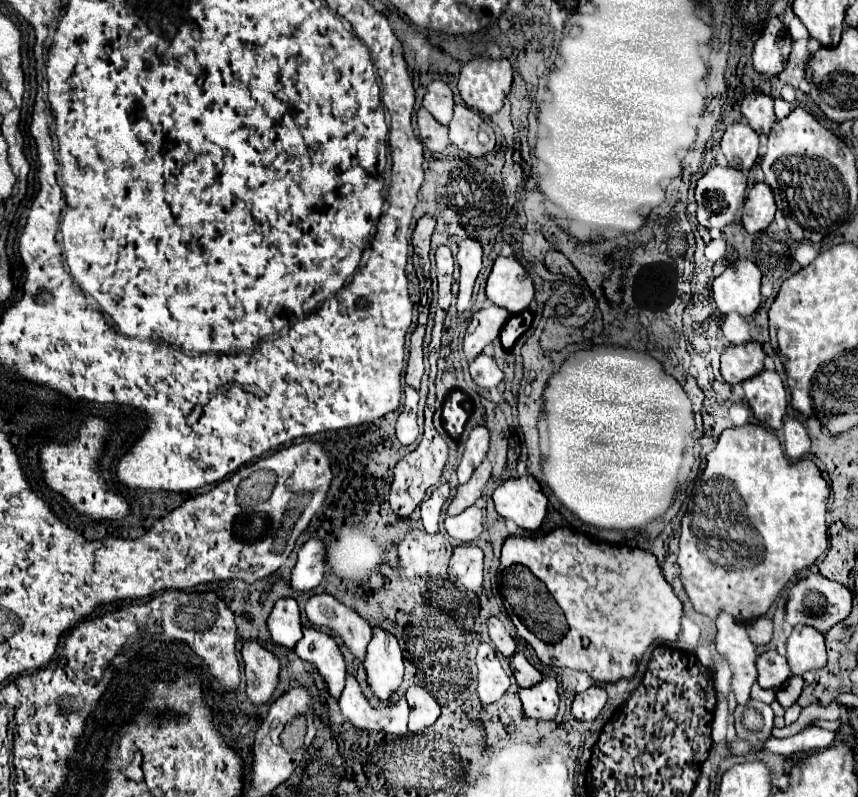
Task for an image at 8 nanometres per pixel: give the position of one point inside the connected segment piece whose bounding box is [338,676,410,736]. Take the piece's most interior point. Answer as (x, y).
(355, 708)

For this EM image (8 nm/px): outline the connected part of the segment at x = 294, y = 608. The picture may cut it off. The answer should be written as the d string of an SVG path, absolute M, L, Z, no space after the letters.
M280 598L270 616L268 616L268 630L274 644L294 650L296 642L302 638L302 626L300 626L300 610L294 598Z

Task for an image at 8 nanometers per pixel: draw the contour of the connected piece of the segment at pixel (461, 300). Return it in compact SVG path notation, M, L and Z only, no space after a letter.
M462 240L458 250L458 264L460 264L460 278L458 278L458 314L464 312L470 304L472 288L476 282L476 276L482 268L482 246L476 240Z

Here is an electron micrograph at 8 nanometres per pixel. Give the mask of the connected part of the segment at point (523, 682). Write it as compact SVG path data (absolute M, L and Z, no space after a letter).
M518 652L512 662L510 662L510 668L514 672L514 678L516 678L516 684L520 688L532 688L532 684L538 684L542 680L542 674L540 670L536 670L526 658L522 652Z

